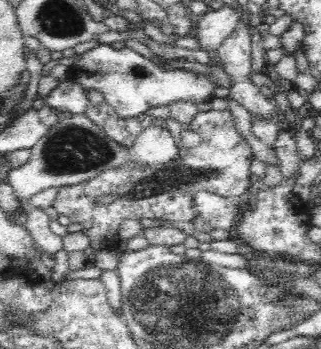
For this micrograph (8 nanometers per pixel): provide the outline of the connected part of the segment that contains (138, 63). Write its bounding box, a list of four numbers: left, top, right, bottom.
[68,44,216,118]

